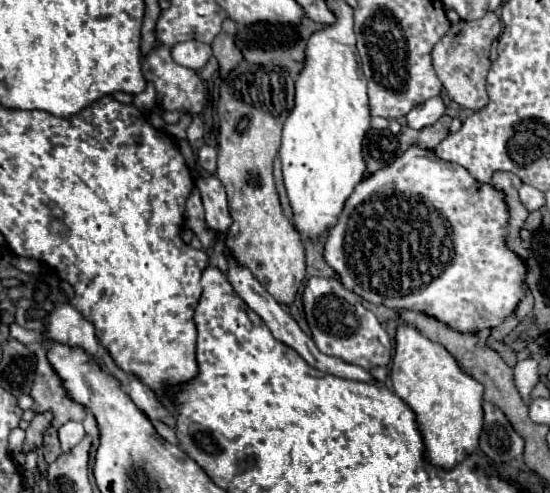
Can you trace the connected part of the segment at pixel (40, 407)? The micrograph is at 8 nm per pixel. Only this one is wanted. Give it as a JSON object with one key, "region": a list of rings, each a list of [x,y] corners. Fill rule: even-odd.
{"region":[[[39,348],[35,354],[37,354],[37,368],[35,368],[35,380],[33,380],[33,388],[31,388],[31,398],[33,398],[31,410],[35,414],[53,412],[51,426],[55,426],[55,428],[63,426],[67,420],[83,422],[87,410],[81,404],[67,398],[67,394],[61,386],[61,380],[57,378],[57,374],[53,372],[53,368],[47,362],[45,348]]]}

